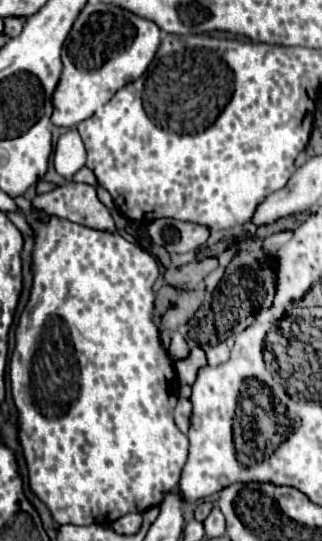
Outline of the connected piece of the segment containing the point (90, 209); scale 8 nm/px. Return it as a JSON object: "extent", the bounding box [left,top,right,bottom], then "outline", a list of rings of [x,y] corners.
{"extent":[32,181,118,233],"outline":[[[68,181],[66,185],[56,187],[50,193],[34,197],[32,205],[50,215],[74,221],[78,225],[86,225],[88,229],[118,233],[108,207],[98,199],[92,185]]]}

